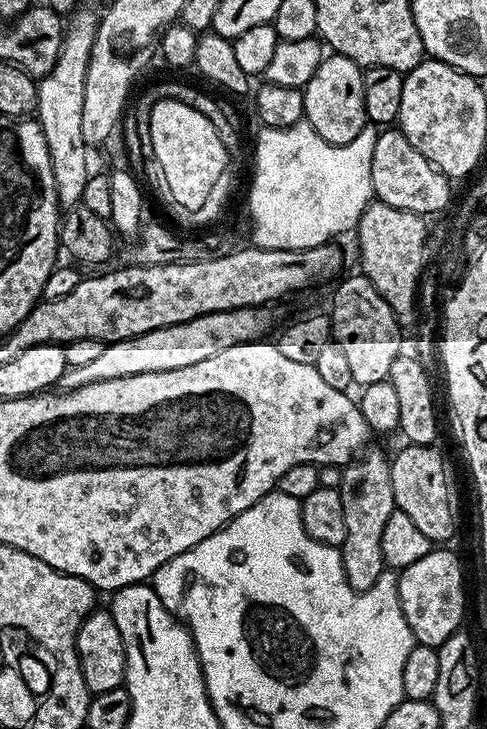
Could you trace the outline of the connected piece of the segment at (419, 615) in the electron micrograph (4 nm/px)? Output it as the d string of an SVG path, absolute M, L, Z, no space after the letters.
M436 546L418 562L399 569L396 577L398 602L412 631L415 643L439 649L455 632L461 631L464 620L464 568L448 546Z

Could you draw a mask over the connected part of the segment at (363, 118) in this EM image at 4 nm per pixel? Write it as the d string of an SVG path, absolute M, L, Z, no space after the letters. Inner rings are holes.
M335 54L325 55L324 61L314 70L314 78L305 84L304 115L307 123L320 137L331 144L349 144L366 126L368 115L362 98L363 71L350 58Z

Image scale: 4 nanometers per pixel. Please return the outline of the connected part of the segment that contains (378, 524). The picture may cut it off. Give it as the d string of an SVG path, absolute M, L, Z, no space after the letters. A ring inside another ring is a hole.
M371 448L357 456L351 464L343 465L339 487L342 515L346 521L346 538L339 547L340 557L348 584L355 592L370 590L370 586L374 586L374 582L378 582L378 578L385 572L382 533L390 514L397 511L394 482L390 482L392 461L387 455L384 457L378 449Z

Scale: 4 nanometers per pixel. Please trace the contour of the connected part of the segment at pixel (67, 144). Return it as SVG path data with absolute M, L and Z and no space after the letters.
M84 6L77 7L71 13L69 22L64 28L64 41L60 47L58 58L54 62L54 70L50 74L39 77L36 86L35 119L40 121L40 129L46 138L46 146L50 150L50 166L54 166L54 186L60 199L61 209L67 210L77 207L82 198L82 190L86 190L86 182L90 175L88 169L88 152L90 146L82 138L82 98L86 95L86 66L90 62L90 50L94 46L94 34L98 23L97 13L91 12Z

